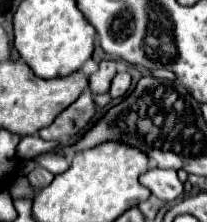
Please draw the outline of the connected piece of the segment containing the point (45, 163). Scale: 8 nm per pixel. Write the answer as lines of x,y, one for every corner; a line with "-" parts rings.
57,152
41,154
41,156
37,156
35,160
37,160
45,170
49,170
51,174
61,174
61,172
65,172
65,170
69,168
67,158
63,158
63,156
61,156
61,154
57,154

